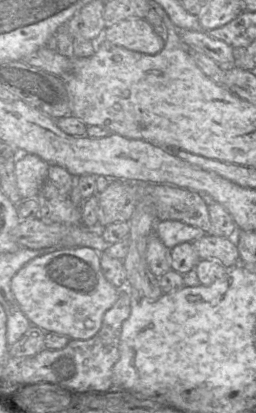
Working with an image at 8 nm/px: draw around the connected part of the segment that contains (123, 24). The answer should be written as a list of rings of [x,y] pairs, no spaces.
[[[131,17],[105,28],[102,39],[125,49],[156,55],[164,48],[164,40],[145,18]]]

